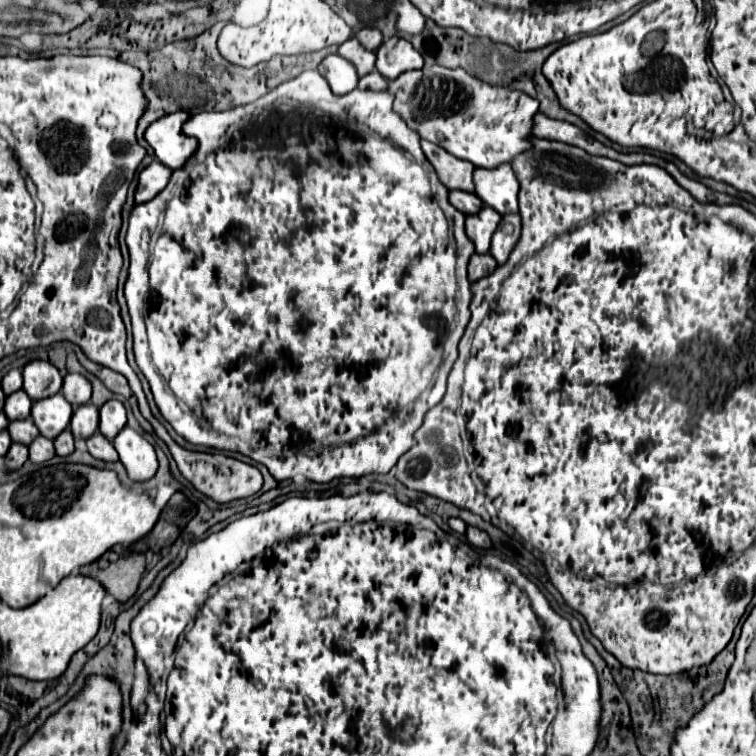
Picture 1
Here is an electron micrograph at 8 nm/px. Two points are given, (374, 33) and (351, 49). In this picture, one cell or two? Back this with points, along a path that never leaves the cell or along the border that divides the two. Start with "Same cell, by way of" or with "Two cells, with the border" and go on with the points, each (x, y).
Two cells, with the border (355, 35), (355, 37), (360, 41), (360, 44), (362, 44), (362, 46), (364, 46), (366, 50), (376, 51)

